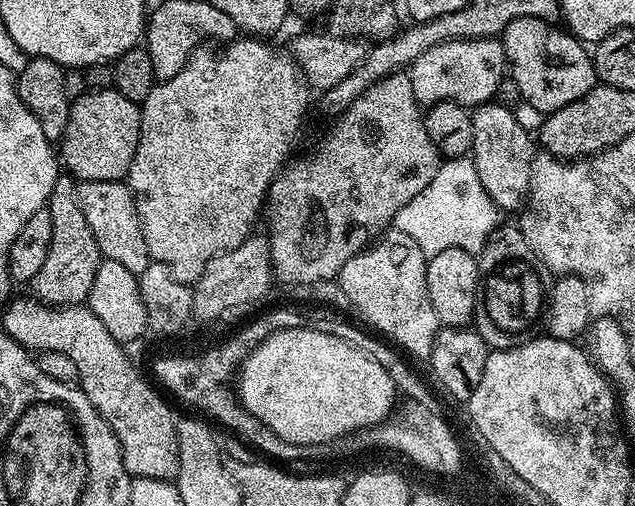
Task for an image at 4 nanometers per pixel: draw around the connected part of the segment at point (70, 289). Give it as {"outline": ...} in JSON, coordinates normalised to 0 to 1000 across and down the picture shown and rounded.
{"outline":[[[96,344],[88,354],[72,409],[85,445],[85,462],[79,470],[79,502],[72,502],[72,520],[47,555],[49,583],[83,605],[131,603],[142,581],[142,565],[148,565],[148,542],[154,542],[161,508],[154,478],[148,478],[148,460],[135,441],[135,423],[129,423],[123,364],[112,346]]]}

